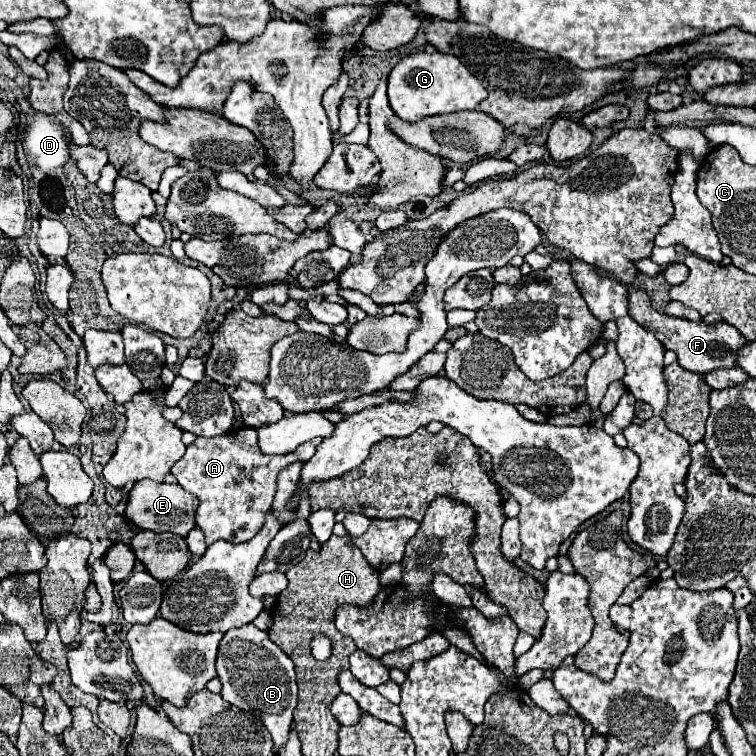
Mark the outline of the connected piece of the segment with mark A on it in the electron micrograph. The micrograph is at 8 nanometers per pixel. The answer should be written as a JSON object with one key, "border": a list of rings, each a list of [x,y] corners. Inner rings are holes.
{"border":[[[240,427],[214,439],[198,437],[186,447],[184,457],[172,465],[170,473],[176,477],[178,485],[198,497],[200,505],[196,509],[196,525],[206,533],[208,545],[218,539],[246,543],[262,529],[264,515],[272,509],[278,473],[294,461],[306,463],[320,441],[322,439],[306,441],[286,455],[266,455],[258,449],[256,429]]]}

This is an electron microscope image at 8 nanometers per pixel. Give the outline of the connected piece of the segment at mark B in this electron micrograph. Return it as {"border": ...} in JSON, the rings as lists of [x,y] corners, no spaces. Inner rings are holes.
{"border":[[[248,623],[238,629],[230,629],[218,649],[216,661],[218,677],[222,681],[222,699],[238,709],[250,711],[262,719],[266,729],[274,739],[274,747],[280,749],[288,741],[288,731],[292,725],[292,711],[296,709],[296,675],[290,657],[268,639],[266,631]]]}

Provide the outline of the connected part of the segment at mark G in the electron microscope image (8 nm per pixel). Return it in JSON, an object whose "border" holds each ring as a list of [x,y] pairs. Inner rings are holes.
{"border":[[[414,53],[402,59],[388,75],[388,103],[404,121],[420,121],[432,115],[448,115],[456,111],[476,109],[488,91],[484,85],[454,57],[446,53]]]}

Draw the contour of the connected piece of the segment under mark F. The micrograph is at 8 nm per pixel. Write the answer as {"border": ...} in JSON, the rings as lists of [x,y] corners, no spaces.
{"border":[[[628,287],[628,315],[638,325],[652,331],[656,335],[656,339],[664,345],[664,349],[674,351],[680,367],[684,367],[686,371],[692,371],[692,373],[700,373],[700,375],[710,373],[720,367],[734,367],[738,349],[744,343],[748,343],[738,333],[738,329],[734,329],[732,325],[728,325],[724,321],[720,321],[720,323],[704,323],[704,321],[692,323],[692,321],[686,321],[680,317],[670,317],[666,313],[658,313],[656,309],[652,309],[650,299],[644,297],[644,291],[638,287]]]}

